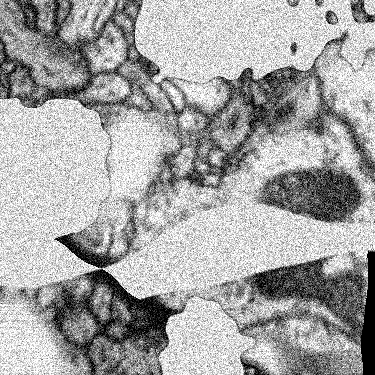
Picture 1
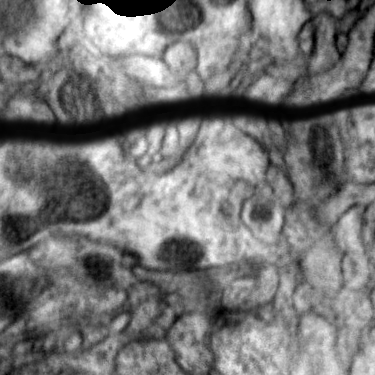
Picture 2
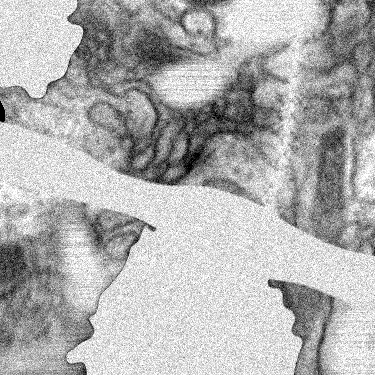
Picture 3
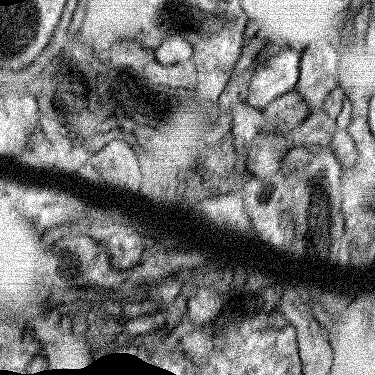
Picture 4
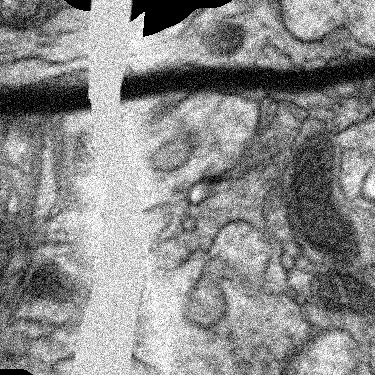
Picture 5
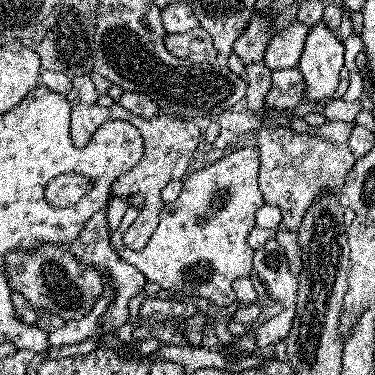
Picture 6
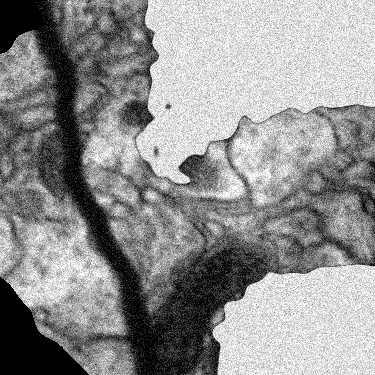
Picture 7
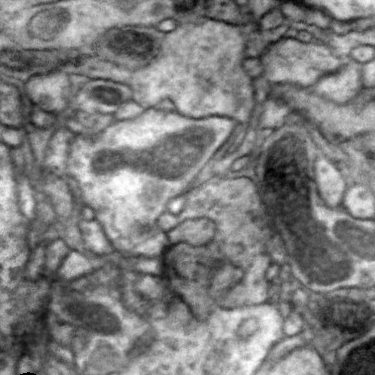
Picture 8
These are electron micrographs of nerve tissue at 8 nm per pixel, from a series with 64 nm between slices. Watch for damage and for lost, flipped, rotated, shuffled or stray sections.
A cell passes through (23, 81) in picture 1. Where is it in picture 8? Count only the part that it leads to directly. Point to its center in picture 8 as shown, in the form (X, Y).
(222, 6)

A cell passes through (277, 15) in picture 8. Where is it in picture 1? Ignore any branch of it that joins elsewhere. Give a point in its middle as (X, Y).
(110, 89)

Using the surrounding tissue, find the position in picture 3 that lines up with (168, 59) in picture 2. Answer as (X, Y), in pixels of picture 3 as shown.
(186, 25)

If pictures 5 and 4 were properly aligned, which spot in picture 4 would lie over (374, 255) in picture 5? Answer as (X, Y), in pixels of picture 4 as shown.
(103, 45)

